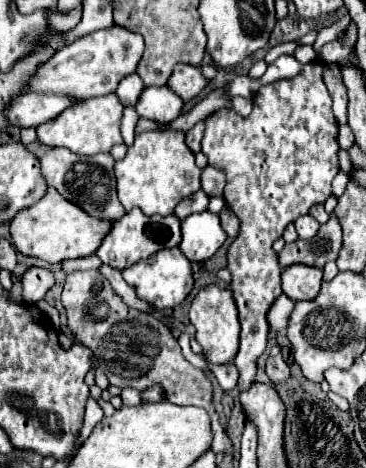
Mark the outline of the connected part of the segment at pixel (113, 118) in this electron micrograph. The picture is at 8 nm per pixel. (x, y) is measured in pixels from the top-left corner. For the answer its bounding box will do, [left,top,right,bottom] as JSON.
[37,93,125,155]

